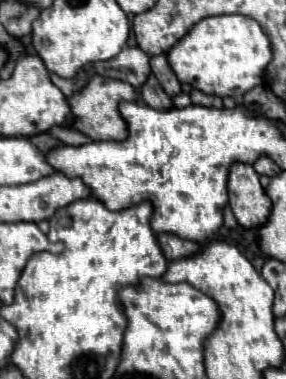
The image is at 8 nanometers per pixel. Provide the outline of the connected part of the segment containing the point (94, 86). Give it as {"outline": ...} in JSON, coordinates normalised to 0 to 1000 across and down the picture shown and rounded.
{"outline":[[[325,195],[311,222],[283,237],[283,248],[255,248],[255,259],[241,259],[255,338],[304,354],[325,369],[437,369],[451,348],[444,348],[444,322],[423,311],[409,285],[423,264],[493,264],[493,248],[472,227],[458,232],[458,222],[444,216]]]}

